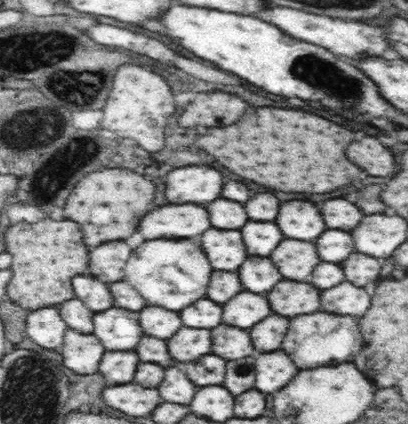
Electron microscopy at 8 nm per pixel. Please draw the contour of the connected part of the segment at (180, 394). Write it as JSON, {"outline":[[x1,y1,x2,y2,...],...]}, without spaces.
{"outline":[[176,366,167,367,165,377,159,391,163,395,165,402,179,403,179,405,187,405,193,401,197,386,189,379,185,372,182,372]]}

